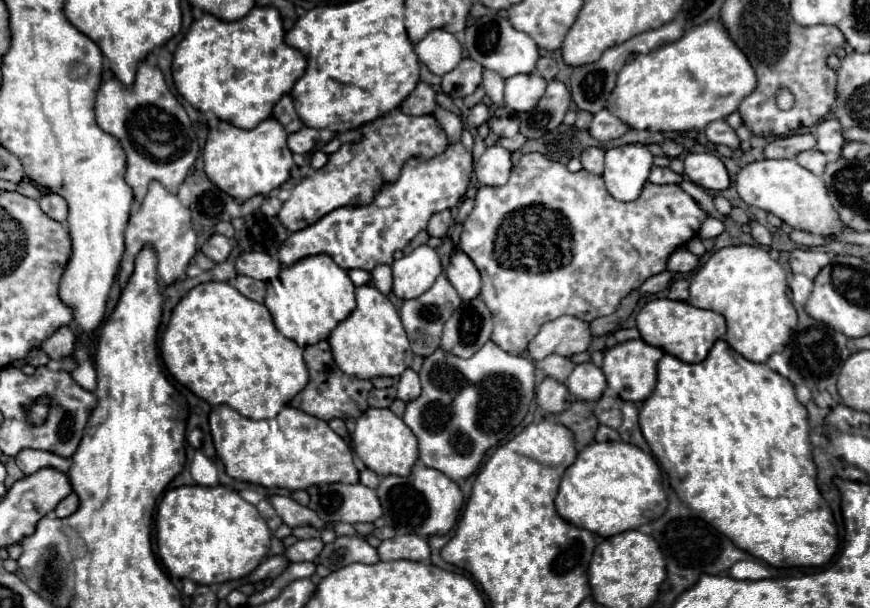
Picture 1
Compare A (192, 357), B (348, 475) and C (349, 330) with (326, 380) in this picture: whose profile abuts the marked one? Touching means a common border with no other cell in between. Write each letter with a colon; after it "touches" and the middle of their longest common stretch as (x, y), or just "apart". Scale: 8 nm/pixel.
A: touches (307, 375)
B: touches (308, 414)
C: touches (340, 368)

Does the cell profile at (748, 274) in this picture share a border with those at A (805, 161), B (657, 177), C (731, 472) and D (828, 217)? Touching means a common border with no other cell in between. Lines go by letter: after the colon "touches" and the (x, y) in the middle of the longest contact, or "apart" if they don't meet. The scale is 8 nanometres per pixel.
A: apart
B: apart
C: touches (742, 354)
D: apart

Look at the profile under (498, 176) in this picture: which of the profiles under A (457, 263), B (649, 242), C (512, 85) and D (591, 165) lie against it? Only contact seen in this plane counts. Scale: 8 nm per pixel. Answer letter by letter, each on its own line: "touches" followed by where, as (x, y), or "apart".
A: apart
B: touches (504, 183)
C: apart
D: apart

